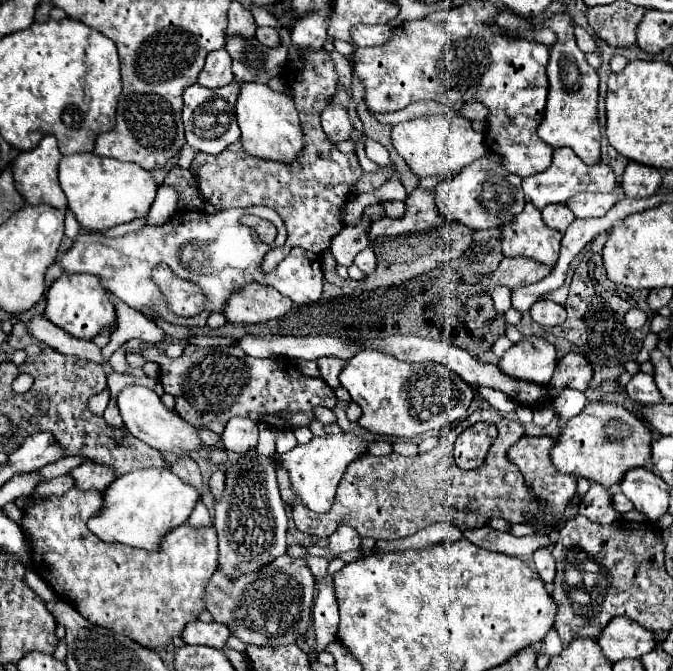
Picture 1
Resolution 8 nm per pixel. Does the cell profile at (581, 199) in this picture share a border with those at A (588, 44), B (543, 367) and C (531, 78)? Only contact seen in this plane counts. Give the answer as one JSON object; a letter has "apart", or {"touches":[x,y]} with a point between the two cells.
{"A":"apart","B":"apart","C":"apart"}

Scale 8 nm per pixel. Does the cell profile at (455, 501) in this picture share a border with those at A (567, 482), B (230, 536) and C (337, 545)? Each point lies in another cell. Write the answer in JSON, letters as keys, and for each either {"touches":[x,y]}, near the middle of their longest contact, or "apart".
{"A":{"touches":[525,480]},"B":{"touches":[277,483]},"C":{"touches":[348,526]}}

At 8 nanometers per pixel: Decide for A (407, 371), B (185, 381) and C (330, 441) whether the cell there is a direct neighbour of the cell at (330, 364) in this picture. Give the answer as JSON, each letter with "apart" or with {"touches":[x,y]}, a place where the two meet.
{"A":{"touches":[340,373]},"B":{"touches":[327,384]},"C":"apart"}

